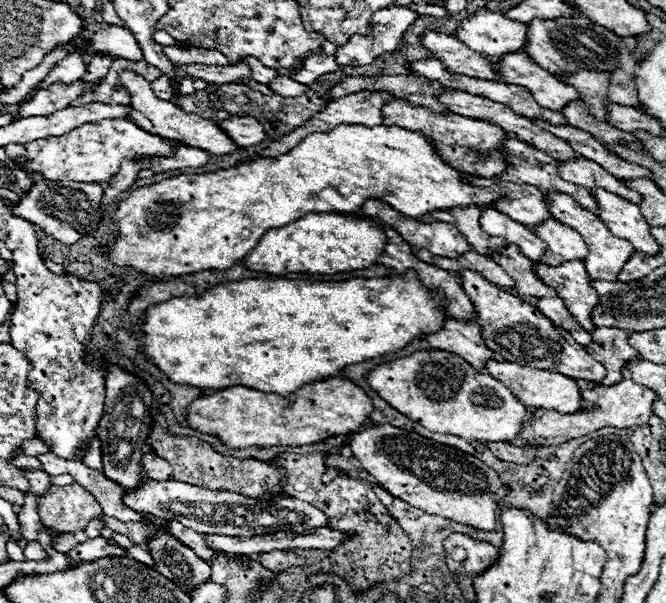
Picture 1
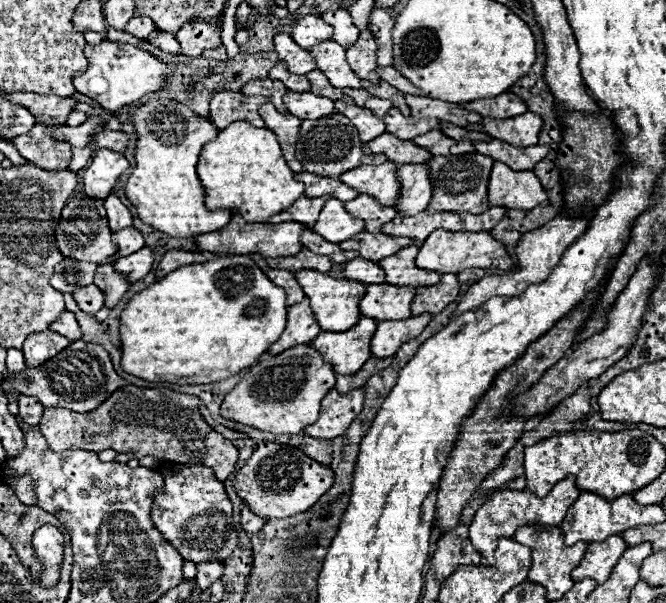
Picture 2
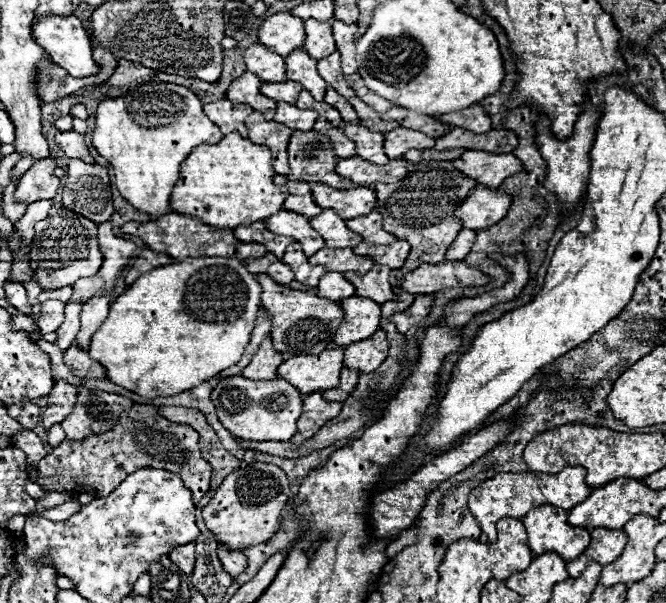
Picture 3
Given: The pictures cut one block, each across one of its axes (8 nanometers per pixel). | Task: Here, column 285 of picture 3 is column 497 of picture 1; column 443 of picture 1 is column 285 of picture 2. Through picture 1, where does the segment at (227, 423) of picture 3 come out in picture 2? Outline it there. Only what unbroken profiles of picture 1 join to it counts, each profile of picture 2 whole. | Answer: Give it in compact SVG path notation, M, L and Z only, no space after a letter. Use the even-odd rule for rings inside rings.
M300 344L278 356L266 358L226 394L220 414L228 420L254 426L272 434L300 434L320 416L322 398L334 388L336 372L312 344Z

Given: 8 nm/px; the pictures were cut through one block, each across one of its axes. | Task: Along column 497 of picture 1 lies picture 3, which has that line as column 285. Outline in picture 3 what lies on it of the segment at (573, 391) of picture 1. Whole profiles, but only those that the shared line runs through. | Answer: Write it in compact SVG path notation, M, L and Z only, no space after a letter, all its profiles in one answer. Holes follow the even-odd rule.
M344 348L324 350L320 354L302 354L284 360L278 368L278 378L292 382L304 396L336 388L344 368Z

